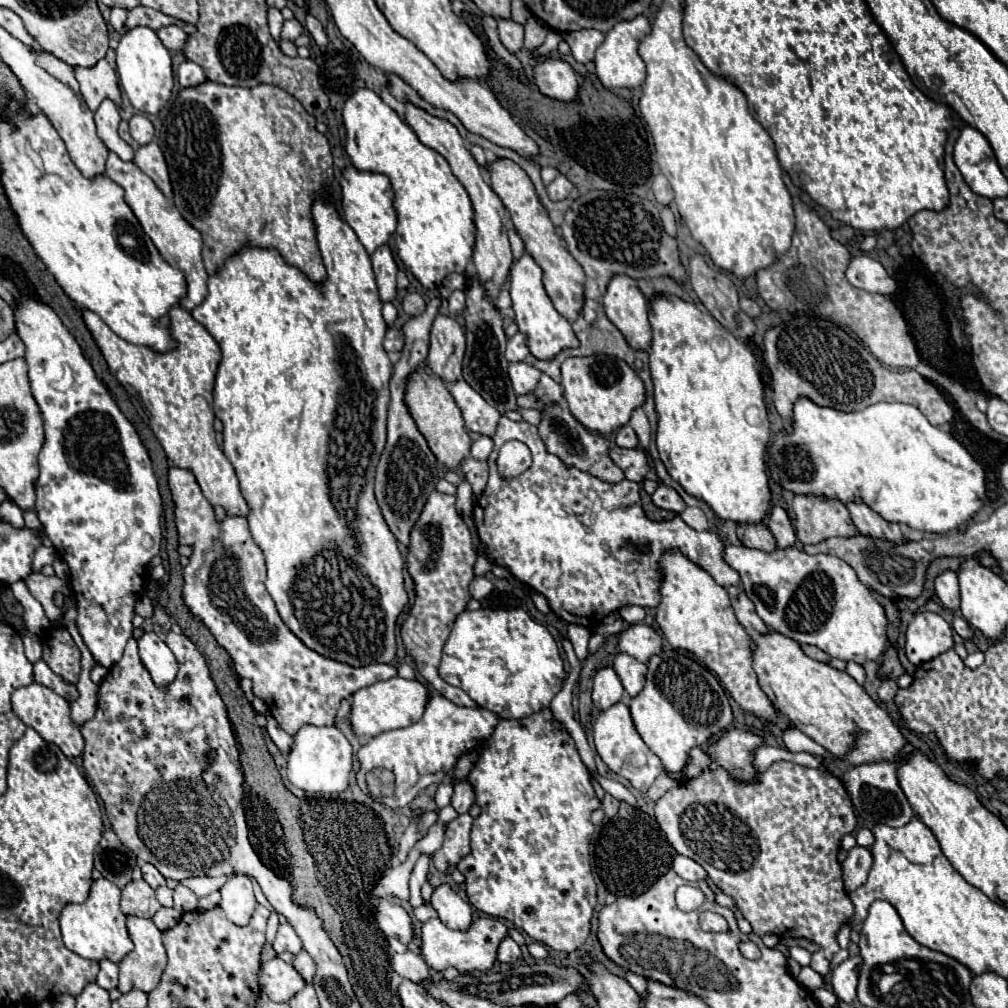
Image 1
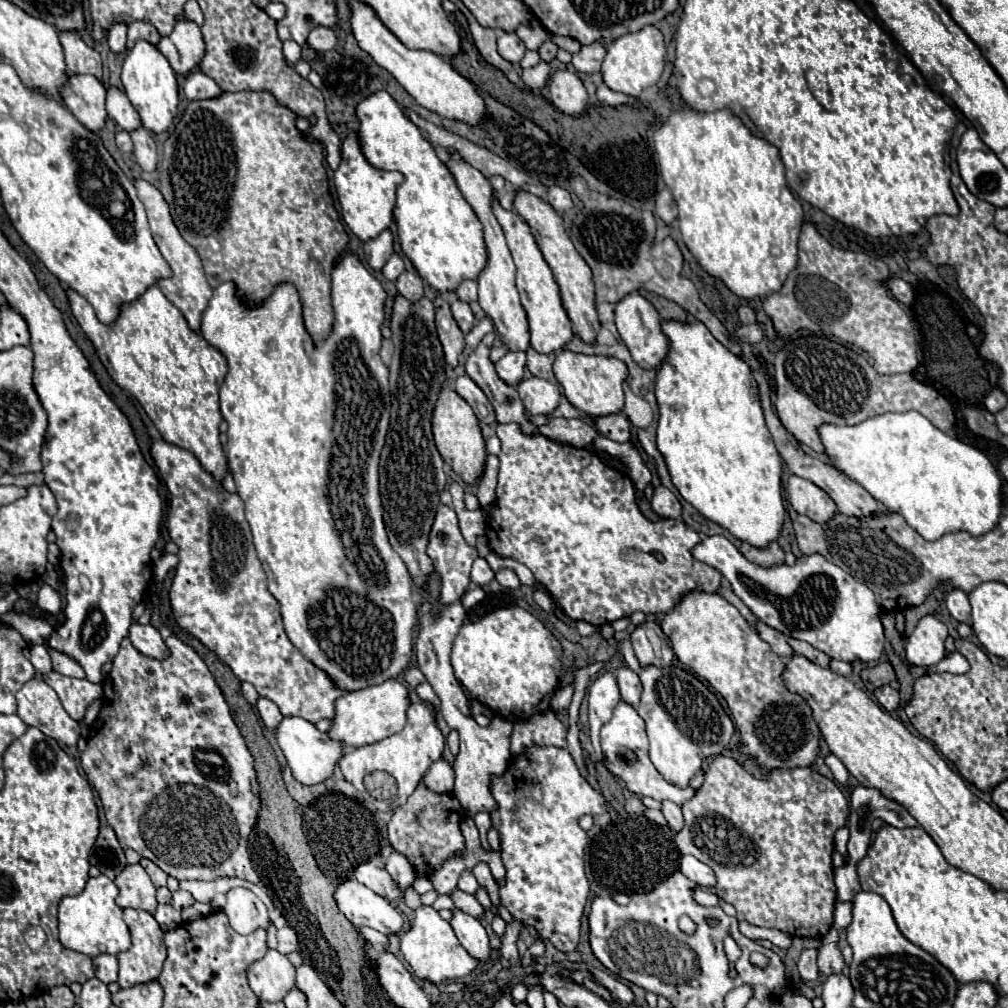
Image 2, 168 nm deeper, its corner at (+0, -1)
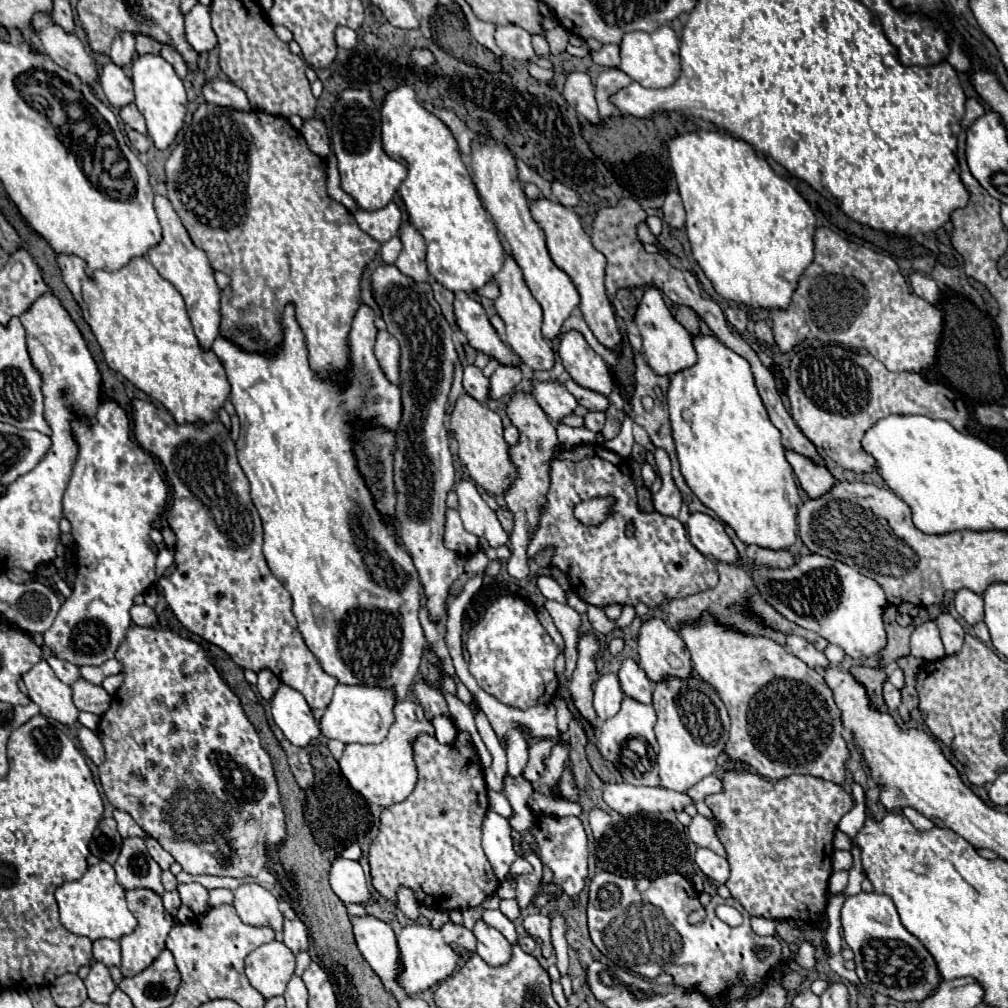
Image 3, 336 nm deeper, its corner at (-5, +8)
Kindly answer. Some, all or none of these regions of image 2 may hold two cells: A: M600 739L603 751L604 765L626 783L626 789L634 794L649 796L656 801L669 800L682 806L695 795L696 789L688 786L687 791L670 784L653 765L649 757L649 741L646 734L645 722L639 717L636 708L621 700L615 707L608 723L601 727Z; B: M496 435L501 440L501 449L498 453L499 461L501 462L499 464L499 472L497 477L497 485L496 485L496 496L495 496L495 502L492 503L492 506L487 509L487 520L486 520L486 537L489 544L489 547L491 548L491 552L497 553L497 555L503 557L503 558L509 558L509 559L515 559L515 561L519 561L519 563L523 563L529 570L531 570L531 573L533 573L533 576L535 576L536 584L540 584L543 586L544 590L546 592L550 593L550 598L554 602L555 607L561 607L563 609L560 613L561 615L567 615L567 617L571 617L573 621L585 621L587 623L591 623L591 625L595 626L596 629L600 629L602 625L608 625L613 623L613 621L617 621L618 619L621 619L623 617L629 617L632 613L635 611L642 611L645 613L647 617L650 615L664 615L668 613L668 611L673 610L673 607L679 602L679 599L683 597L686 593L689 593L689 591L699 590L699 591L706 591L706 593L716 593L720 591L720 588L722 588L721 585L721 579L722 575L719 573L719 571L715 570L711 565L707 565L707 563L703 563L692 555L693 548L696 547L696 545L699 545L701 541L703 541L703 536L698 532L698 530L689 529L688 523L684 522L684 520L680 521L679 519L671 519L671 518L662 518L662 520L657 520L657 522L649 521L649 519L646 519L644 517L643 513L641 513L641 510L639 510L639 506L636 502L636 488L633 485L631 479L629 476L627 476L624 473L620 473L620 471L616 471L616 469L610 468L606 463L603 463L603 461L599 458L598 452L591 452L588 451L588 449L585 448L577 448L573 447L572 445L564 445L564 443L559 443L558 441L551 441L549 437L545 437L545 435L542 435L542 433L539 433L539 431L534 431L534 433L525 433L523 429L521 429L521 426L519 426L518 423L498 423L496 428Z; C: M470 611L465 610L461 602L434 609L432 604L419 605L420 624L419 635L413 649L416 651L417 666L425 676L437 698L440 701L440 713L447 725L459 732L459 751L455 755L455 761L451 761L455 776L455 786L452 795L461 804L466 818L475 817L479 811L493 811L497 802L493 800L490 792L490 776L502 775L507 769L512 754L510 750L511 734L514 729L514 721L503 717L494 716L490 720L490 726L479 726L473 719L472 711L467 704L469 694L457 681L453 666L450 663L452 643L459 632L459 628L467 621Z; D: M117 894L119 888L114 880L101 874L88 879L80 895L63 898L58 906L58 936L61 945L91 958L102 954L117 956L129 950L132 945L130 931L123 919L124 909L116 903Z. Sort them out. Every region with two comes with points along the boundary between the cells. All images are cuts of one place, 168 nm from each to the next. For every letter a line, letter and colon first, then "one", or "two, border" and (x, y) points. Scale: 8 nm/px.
A: one
B: one
C: one
D: one

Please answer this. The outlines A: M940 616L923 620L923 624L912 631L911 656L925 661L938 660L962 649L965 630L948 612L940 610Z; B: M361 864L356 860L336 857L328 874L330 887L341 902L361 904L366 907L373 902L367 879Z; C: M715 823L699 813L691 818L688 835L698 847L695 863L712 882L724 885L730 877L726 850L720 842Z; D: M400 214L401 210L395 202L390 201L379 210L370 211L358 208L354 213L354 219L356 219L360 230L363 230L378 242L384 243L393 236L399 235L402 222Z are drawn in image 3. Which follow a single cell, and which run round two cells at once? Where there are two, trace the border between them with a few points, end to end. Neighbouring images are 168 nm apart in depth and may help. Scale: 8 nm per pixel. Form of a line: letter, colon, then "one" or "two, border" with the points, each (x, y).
A: two, border (933, 618), (944, 652), (947, 655)
B: one
C: two, border (698, 848), (707, 847), (726, 858)
D: one

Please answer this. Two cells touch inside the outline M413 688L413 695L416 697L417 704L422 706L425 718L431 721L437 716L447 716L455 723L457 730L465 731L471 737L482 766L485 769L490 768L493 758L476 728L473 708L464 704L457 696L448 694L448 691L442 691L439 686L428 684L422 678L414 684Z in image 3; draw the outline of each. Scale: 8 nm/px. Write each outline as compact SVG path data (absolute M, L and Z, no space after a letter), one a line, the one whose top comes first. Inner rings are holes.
M420 678L413 688L415 700L417 704L422 706L424 716L428 721L437 718L437 716L447 716L450 721L455 723L455 719L449 712L445 691L442 691L441 687L432 686L432 684L428 684L426 680Z
M445 691L445 698L449 712L455 719L455 728L457 728L457 730L465 731L465 733L471 737L471 742L473 742L473 745L476 747L477 754L480 756L480 761L482 761L482 766L485 769L490 768L493 758L490 752L486 749L486 745L476 728L473 708L464 704L464 702L457 696L448 694L448 691Z

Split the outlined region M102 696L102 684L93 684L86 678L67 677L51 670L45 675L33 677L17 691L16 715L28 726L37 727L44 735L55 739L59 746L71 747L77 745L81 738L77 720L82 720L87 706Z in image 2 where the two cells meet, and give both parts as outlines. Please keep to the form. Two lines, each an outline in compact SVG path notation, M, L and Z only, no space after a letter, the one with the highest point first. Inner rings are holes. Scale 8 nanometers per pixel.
M51 670L42 679L53 688L67 714L75 720L82 720L87 706L103 696L102 684L93 684L86 678L67 677Z
M35 676L24 683L16 693L16 705L16 715L19 715L25 724L37 727L44 735L55 739L59 746L71 747L78 744L81 738L79 723L67 714L59 696L45 683L42 676Z

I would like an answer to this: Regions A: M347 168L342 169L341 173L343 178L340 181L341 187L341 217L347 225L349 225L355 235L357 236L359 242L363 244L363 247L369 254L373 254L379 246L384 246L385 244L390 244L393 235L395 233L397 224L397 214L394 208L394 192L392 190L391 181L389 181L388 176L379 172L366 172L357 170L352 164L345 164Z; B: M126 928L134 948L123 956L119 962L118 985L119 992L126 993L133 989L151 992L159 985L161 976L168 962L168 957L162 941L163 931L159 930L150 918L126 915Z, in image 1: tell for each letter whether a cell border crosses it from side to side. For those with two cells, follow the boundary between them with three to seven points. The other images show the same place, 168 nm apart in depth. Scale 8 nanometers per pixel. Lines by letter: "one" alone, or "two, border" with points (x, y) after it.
A: one
B: one

